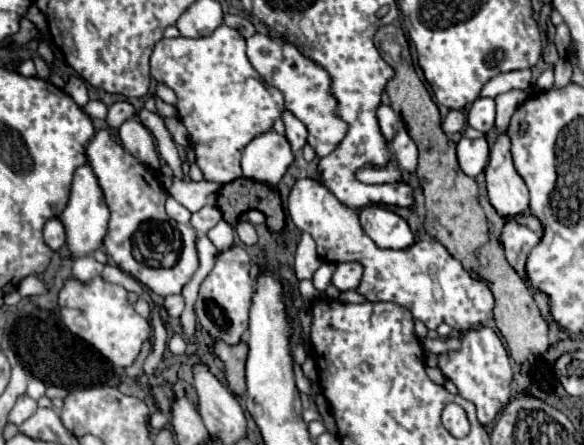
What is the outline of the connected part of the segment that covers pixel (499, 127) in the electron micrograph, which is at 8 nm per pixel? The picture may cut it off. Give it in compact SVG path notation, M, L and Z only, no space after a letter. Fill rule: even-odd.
M512 90L496 96L496 132L504 132L504 128L508 128L512 112L516 112L526 98L528 96L524 90Z

